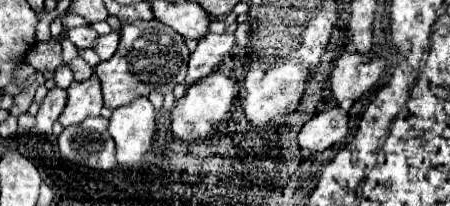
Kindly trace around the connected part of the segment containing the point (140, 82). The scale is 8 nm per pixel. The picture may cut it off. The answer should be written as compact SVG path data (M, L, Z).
M136 20L130 24L122 24L120 28L120 46L116 54L100 62L94 68L94 74L102 82L104 106L106 108L120 108L134 102L140 96L150 96L150 92L172 92L174 86L184 82L186 68L188 68L190 50L184 38L174 32L172 28L164 26L158 20Z

